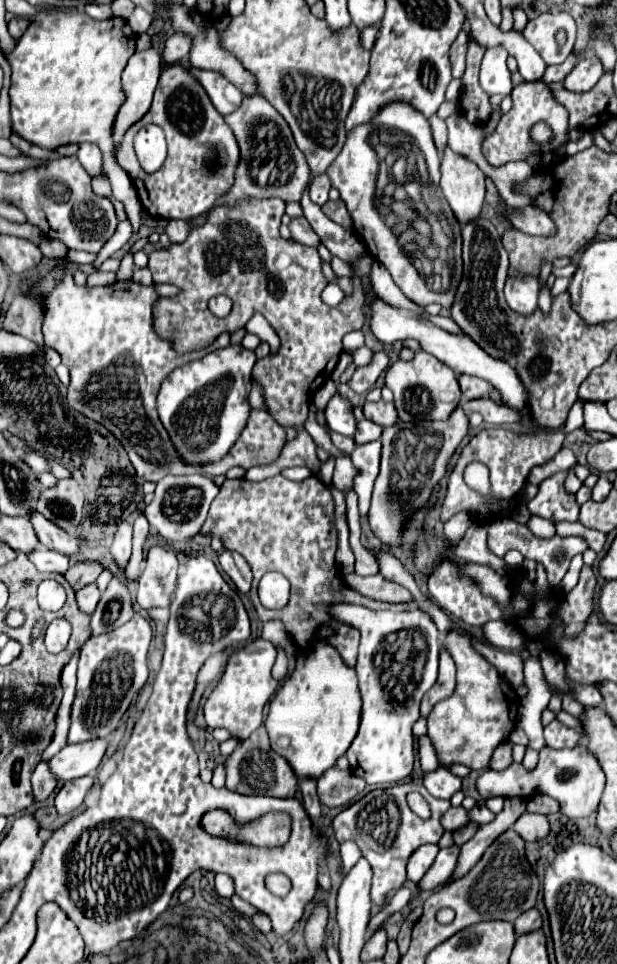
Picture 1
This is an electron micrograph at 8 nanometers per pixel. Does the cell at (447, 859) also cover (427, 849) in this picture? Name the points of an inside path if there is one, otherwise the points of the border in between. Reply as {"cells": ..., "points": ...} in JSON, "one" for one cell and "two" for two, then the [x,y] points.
{"cells":"two","points":[[415,885],[432,867],[441,849]]}

